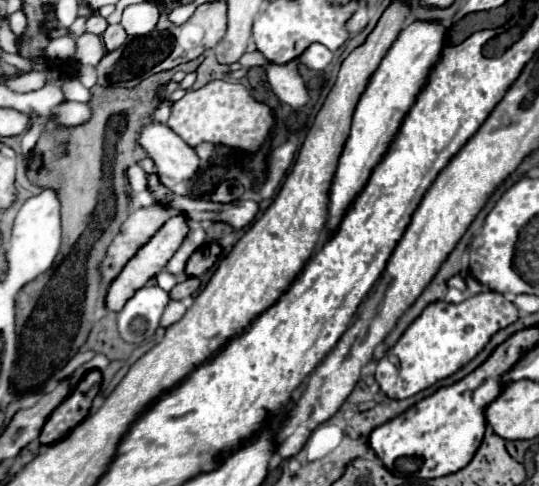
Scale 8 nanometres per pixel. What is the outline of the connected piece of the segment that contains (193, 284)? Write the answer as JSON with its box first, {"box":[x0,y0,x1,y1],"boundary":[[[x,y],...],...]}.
{"box":[169,277,199,301],"boundary":[[[189,277],[189,279],[181,281],[181,283],[177,283],[177,285],[169,291],[169,297],[175,299],[175,301],[181,301],[181,299],[193,295],[197,289],[199,289],[199,279],[197,279],[197,277]]]}

